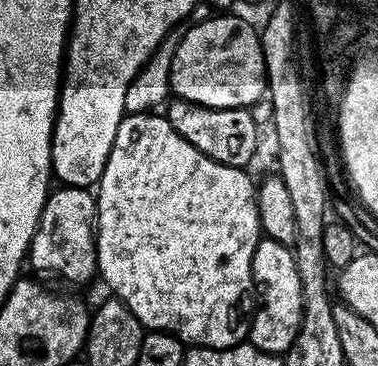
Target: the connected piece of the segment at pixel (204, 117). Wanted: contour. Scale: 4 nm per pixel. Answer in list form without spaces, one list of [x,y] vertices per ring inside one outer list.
[[[171,100],[165,106],[166,122],[175,129],[196,151],[216,159],[216,163],[231,165],[237,169],[249,166],[249,161],[258,153],[258,125],[249,108],[213,109],[191,101]]]

